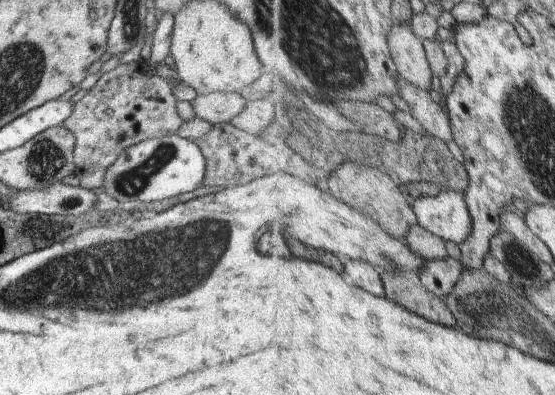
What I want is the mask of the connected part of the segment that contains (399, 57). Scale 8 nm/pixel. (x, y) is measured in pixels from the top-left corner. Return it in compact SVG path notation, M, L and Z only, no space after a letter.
M394 24L389 34L389 50L399 74L406 78L406 82L416 86L418 93L427 94L434 80L433 71L423 40L412 32L410 24Z

